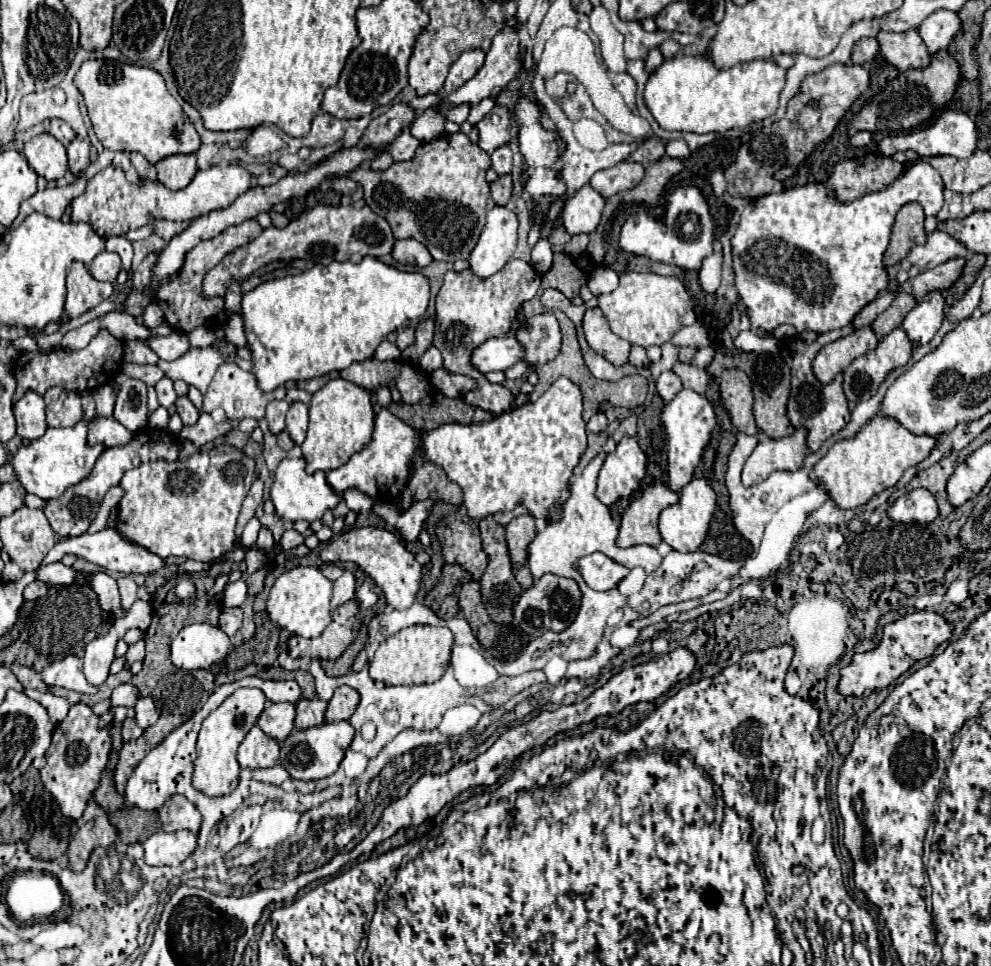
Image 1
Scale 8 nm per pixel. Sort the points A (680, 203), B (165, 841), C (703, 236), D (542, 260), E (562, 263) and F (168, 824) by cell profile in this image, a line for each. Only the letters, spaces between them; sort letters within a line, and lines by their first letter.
A C
B
D
E
F

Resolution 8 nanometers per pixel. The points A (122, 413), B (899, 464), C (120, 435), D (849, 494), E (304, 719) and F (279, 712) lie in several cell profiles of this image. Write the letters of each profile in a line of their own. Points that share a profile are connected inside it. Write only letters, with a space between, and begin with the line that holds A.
A
B D
C
E
F

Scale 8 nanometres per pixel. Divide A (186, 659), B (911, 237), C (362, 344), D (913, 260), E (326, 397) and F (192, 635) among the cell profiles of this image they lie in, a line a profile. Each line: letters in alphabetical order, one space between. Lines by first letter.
A F
B
C
D
E

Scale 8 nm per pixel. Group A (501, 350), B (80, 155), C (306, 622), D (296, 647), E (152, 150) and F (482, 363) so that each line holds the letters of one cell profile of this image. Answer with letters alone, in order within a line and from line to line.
A F
B
C
D
E

